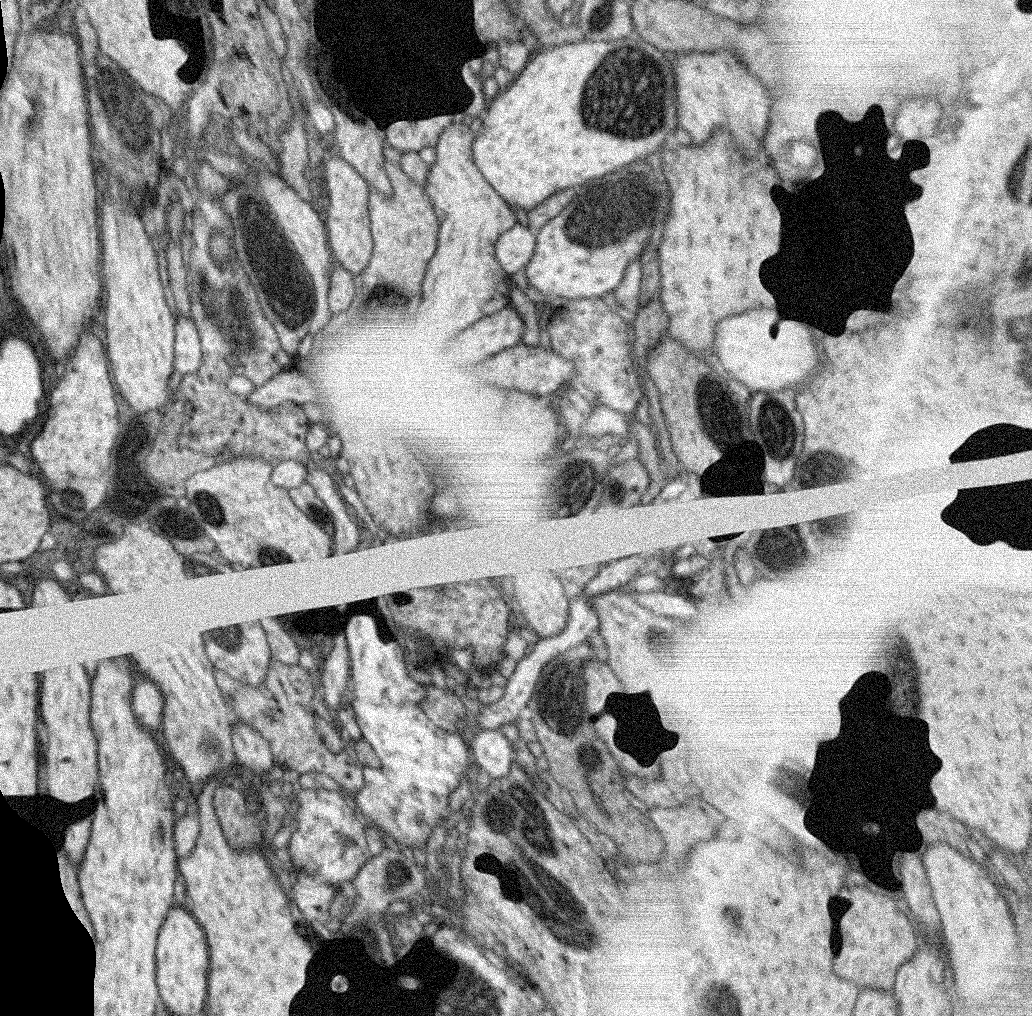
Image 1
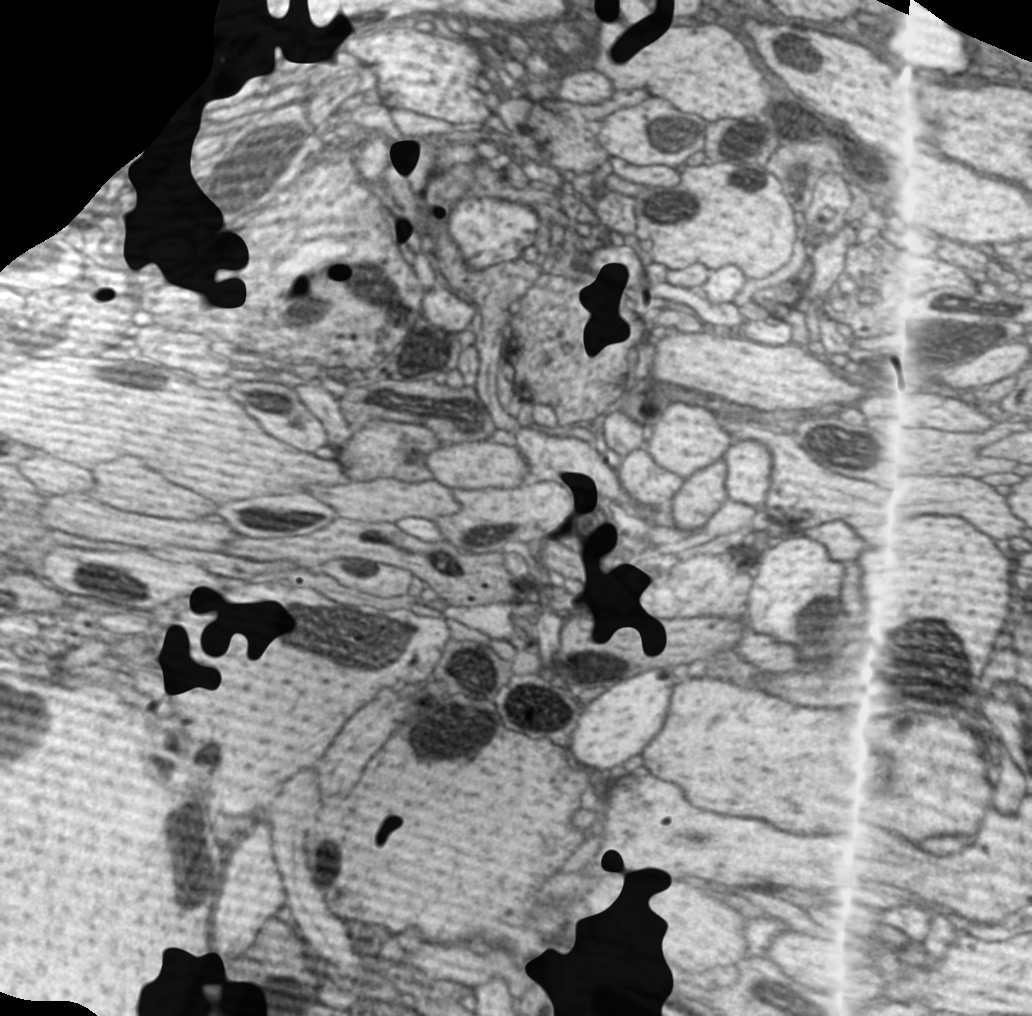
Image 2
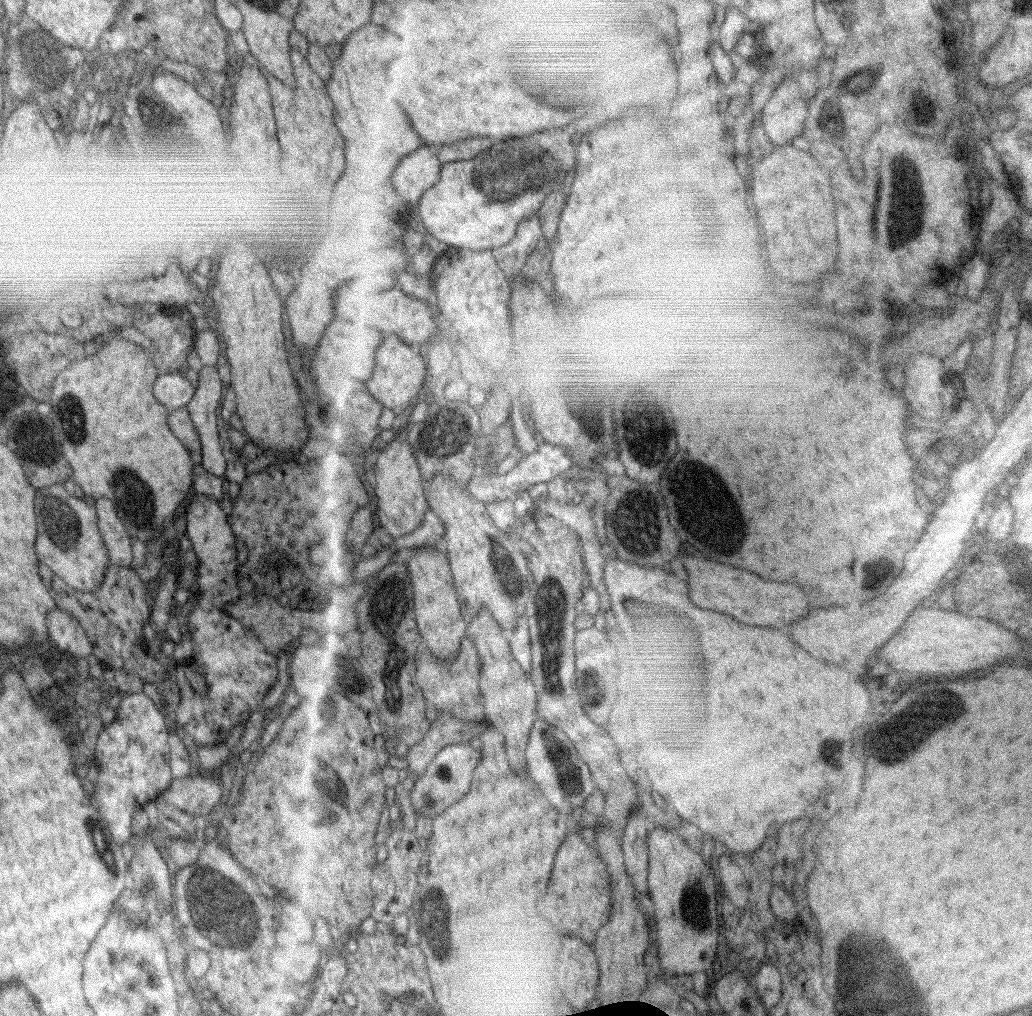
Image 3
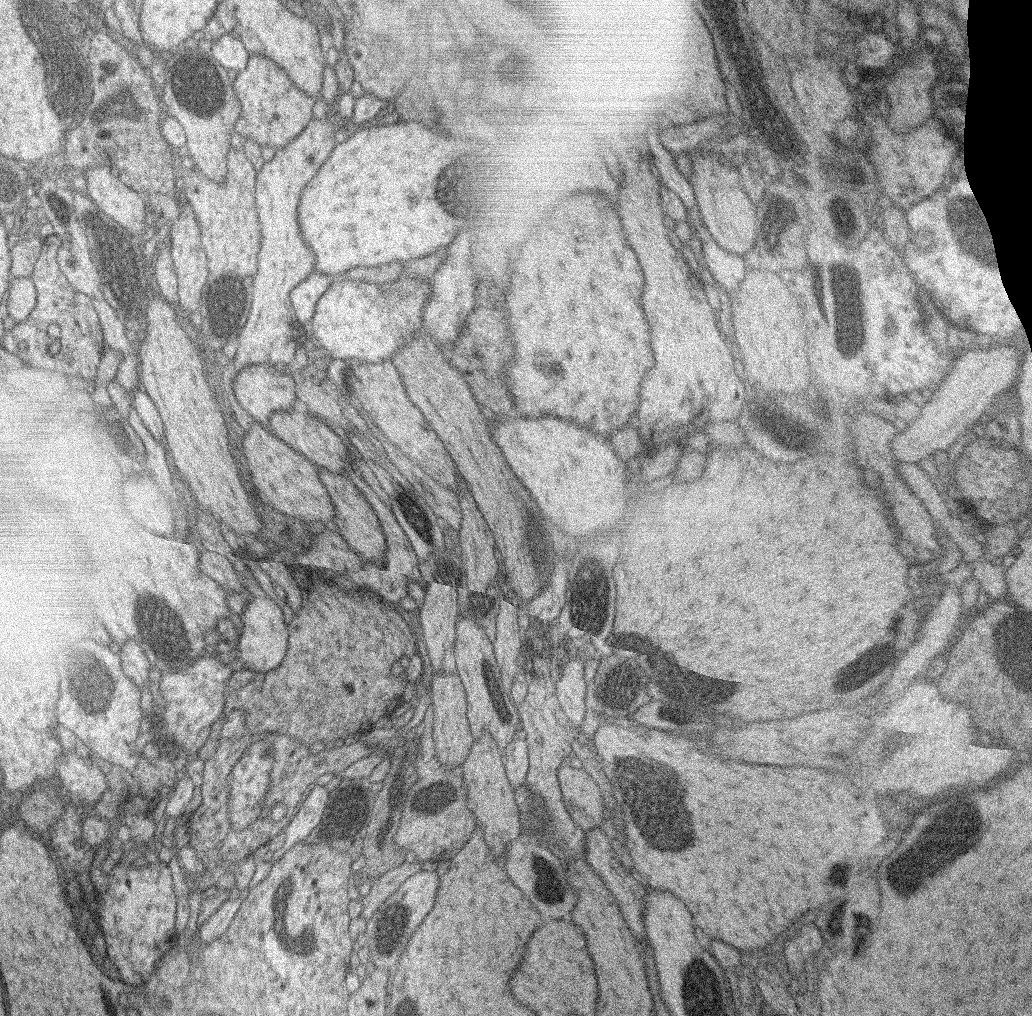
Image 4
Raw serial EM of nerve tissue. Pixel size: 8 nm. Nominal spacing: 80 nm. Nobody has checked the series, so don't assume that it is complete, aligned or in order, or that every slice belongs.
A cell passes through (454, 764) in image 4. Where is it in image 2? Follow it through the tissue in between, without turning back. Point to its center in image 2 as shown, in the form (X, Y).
(470, 466)

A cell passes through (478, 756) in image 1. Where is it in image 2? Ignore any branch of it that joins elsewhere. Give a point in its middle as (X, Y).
(454, 315)

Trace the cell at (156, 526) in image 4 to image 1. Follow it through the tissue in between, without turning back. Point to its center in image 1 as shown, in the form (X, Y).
(290, 474)

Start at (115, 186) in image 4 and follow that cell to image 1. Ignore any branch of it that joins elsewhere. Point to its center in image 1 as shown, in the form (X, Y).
(303, 227)

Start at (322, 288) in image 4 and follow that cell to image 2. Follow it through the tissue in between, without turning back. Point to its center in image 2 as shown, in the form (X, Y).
(843, 546)

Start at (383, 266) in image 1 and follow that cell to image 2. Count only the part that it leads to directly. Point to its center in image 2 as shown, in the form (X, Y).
(928, 452)

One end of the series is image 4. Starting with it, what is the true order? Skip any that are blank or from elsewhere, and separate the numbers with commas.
4, 2, 3, 1

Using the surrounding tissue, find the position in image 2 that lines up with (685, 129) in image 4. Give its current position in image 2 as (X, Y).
(942, 960)

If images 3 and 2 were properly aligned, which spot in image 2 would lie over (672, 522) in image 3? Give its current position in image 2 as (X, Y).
(460, 692)

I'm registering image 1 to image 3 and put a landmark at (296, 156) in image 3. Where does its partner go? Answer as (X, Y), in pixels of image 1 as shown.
(392, 245)

